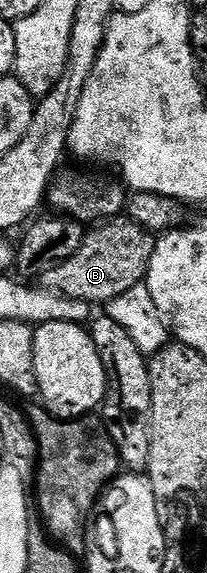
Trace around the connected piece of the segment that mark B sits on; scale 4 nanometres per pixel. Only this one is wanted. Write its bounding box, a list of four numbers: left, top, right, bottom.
[41,217,155,305]

